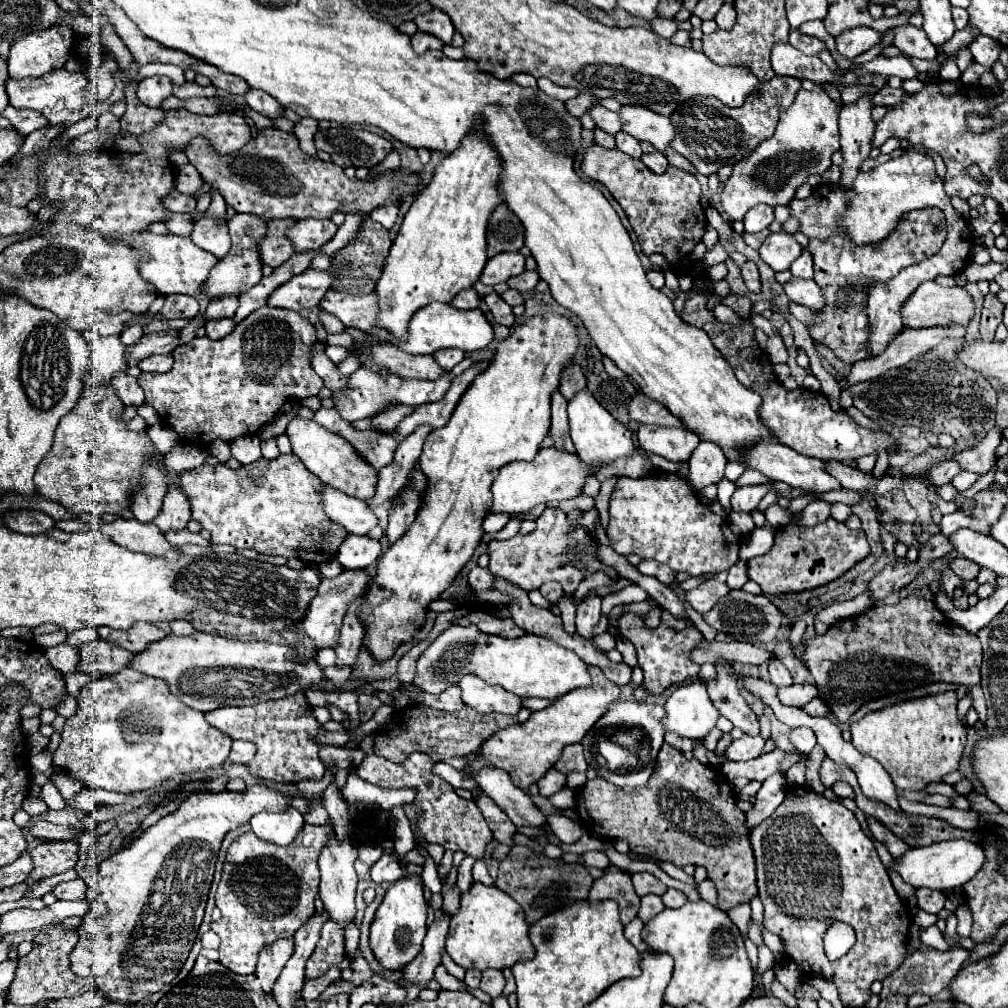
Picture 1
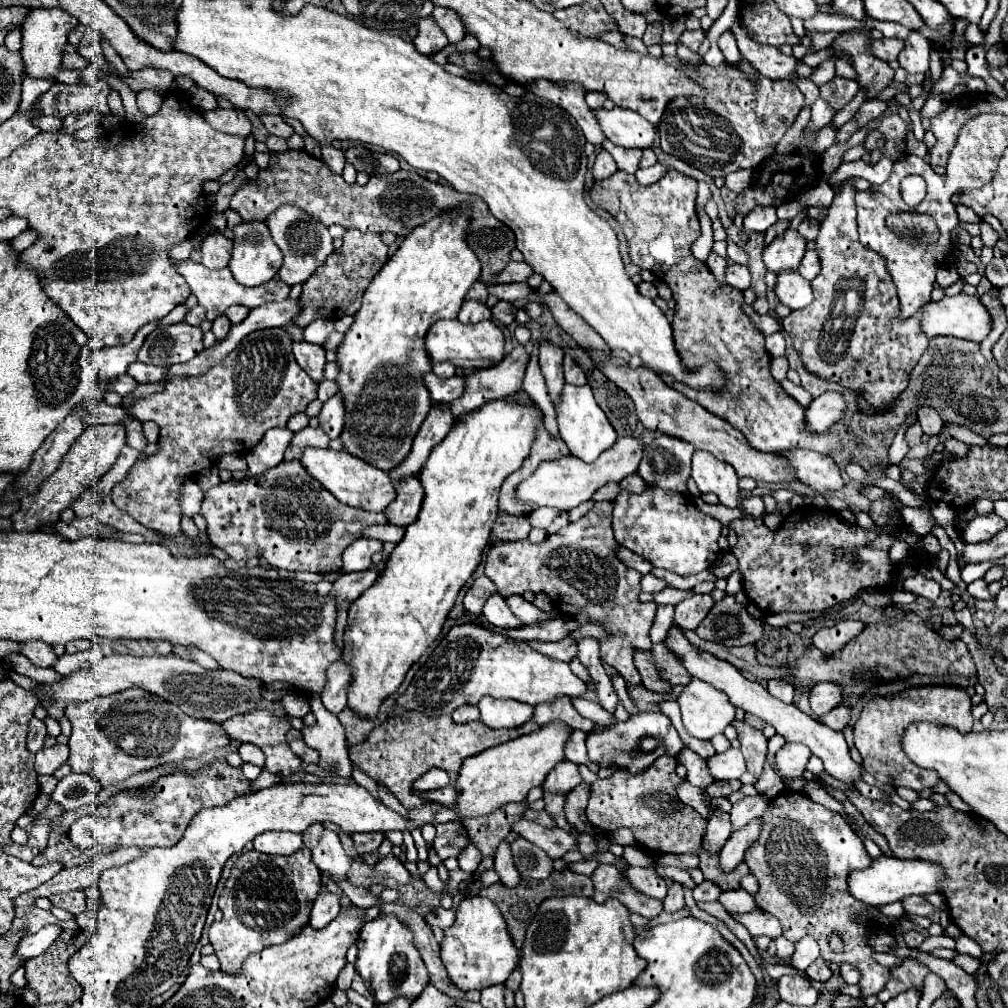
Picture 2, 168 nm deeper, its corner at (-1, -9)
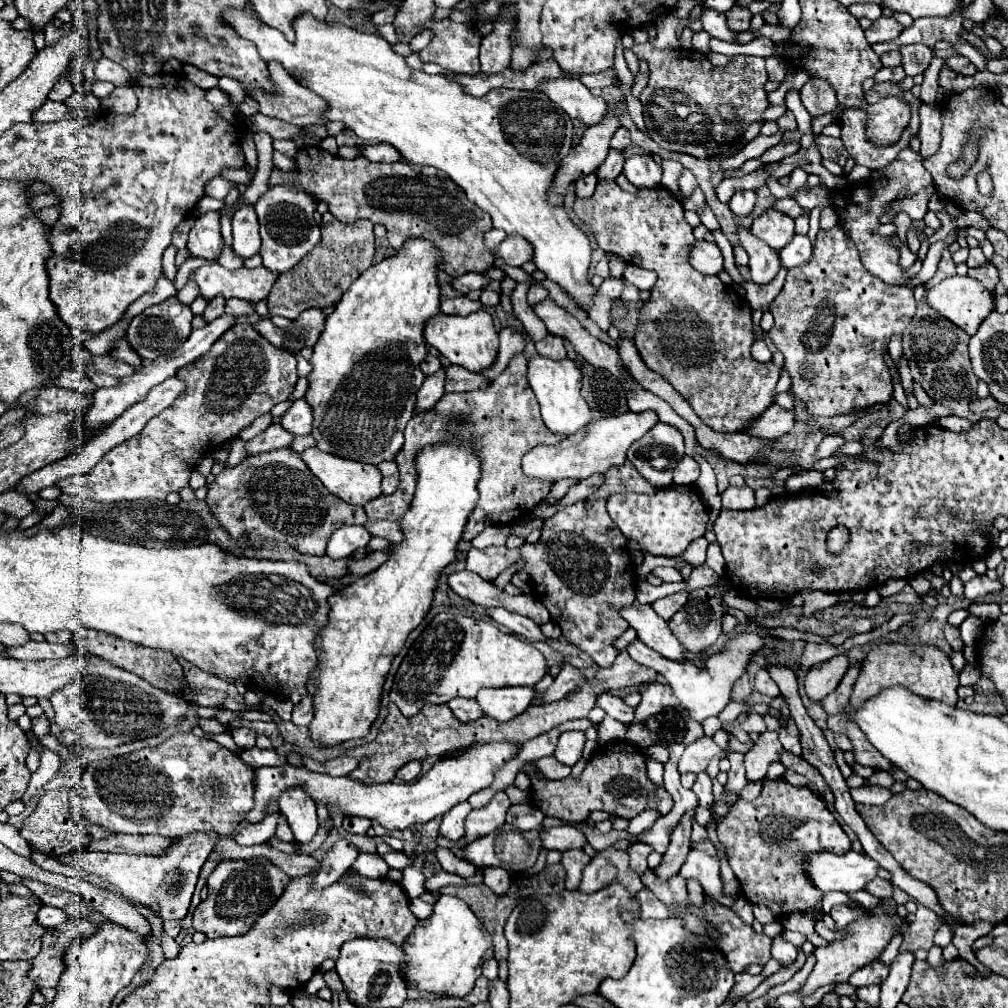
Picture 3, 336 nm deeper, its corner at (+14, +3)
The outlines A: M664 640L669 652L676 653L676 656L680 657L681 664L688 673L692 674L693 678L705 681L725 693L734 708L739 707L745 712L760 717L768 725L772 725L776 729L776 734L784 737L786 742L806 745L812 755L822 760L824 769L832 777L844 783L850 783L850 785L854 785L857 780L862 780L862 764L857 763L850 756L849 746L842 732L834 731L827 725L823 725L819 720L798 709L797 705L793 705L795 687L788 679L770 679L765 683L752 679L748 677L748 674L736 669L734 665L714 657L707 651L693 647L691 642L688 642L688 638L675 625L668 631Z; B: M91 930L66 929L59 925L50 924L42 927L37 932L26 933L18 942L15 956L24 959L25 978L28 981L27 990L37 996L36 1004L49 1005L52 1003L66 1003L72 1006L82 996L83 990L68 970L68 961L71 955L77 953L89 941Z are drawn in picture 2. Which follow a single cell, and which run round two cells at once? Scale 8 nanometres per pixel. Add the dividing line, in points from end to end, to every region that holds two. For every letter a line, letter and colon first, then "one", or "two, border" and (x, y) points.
A: two, border (765, 682), (766, 688), (774, 696), (784, 702), (791, 702)
B: two, border (63, 930), (40, 954), (25, 960)

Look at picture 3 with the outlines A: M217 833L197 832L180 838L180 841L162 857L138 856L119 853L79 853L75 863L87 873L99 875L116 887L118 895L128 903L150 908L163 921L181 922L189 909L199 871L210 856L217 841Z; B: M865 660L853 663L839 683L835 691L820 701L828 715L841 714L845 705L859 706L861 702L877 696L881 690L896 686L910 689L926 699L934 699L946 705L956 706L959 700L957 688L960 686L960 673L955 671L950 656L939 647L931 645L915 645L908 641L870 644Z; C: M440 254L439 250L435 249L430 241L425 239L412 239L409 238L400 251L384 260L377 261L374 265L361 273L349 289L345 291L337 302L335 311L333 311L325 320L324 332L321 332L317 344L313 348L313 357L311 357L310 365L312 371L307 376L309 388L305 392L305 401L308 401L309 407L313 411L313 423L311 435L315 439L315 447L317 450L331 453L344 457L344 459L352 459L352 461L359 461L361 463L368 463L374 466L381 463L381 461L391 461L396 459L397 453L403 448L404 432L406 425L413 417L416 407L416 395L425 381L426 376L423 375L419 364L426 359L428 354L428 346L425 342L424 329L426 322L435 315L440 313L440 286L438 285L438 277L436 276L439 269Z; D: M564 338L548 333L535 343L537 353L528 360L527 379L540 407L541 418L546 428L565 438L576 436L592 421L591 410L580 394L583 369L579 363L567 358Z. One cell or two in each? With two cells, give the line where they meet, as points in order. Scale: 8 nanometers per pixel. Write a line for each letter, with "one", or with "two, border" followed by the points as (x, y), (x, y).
A: one
B: two, border (862, 663), (852, 688), (849, 702)
C: one
D: two, border (537, 354), (548, 356), (555, 360), (566, 358)

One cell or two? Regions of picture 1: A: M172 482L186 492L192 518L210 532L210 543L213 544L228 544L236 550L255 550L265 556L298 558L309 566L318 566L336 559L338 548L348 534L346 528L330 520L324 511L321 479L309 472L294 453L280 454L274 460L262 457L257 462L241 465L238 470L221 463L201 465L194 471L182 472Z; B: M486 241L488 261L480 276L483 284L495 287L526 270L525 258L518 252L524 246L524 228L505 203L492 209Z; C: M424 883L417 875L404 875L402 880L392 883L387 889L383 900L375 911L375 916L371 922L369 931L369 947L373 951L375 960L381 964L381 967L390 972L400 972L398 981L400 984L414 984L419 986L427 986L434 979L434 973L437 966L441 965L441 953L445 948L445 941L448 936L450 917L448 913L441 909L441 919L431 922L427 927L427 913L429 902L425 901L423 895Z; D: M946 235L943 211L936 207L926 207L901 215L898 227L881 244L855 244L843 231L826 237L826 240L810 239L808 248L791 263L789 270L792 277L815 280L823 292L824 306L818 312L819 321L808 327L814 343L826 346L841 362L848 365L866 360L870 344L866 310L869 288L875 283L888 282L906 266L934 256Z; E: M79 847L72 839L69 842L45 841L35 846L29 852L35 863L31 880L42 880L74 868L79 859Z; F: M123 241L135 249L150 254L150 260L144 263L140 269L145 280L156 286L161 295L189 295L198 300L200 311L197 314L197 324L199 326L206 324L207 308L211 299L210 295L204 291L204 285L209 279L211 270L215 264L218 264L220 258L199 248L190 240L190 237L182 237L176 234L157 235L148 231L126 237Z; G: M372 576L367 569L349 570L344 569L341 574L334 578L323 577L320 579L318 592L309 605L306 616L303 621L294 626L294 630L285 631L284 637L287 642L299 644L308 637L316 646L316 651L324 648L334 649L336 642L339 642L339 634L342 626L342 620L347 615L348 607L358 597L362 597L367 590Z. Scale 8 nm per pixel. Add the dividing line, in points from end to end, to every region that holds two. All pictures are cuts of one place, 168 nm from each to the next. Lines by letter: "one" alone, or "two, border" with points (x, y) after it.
A: one
B: two, border (517, 251), (502, 251), (488, 259)
C: two, border (428, 928), (422, 939), (420, 952), (399, 971)
D: two, border (808, 248), (813, 260), (813, 278)
E: one
F: one
G: one

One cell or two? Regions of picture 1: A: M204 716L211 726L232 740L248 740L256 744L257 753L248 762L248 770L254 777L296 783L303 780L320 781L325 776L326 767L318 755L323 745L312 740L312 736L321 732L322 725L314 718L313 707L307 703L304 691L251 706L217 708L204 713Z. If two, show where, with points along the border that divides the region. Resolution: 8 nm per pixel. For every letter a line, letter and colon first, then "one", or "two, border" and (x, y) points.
A: one

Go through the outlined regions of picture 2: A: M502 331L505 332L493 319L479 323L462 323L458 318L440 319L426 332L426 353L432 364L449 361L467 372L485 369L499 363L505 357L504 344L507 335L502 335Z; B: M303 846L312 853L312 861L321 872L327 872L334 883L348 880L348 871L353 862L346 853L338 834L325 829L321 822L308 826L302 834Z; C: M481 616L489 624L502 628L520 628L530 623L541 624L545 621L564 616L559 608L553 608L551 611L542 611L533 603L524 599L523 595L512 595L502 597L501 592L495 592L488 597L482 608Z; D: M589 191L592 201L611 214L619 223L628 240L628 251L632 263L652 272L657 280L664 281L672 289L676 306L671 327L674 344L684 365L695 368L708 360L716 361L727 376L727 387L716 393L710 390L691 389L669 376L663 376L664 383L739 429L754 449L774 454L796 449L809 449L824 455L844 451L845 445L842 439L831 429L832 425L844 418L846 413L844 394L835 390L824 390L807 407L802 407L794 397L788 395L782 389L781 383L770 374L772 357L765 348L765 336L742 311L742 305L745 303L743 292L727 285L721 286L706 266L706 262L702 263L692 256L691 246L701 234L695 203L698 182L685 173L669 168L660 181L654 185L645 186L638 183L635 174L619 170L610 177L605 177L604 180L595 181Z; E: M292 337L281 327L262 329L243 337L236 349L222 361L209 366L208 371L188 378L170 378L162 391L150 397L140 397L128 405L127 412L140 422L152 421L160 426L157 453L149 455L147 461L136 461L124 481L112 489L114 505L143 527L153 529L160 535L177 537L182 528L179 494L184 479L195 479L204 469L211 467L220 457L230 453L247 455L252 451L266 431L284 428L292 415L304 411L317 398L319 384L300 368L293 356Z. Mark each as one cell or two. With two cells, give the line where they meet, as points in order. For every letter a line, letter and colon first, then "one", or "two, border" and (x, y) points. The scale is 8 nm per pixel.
A: one
B: one
C: two, border (505, 598), (508, 608), (523, 624)
D: two, border (805, 407), (804, 420), (808, 431), (821, 432), (830, 429)
E: one

